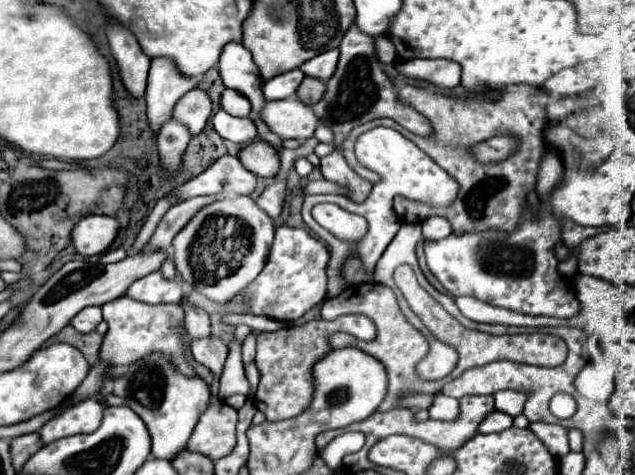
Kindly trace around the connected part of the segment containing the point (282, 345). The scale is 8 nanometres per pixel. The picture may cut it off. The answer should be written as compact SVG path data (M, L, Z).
M347 314L333 322L311 320L301 326L289 326L289 328L281 328L277 332L257 334L255 364L259 368L261 382L259 382L259 390L255 394L255 406L257 406L257 410L261 410L267 416L267 420L271 420L271 422L287 420L287 418L301 414L309 406L311 394L313 394L311 368L317 360L321 360L331 350L331 346L327 344L327 334L331 334L335 330L343 330L353 336L363 336L367 340L373 340L373 336L377 332L375 324L367 316Z

